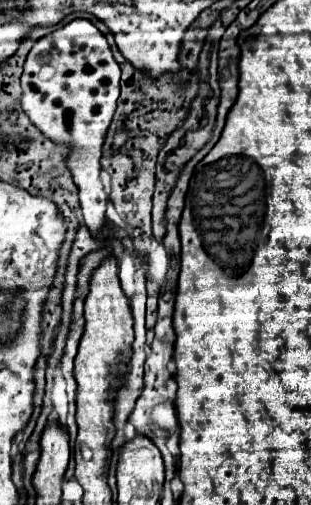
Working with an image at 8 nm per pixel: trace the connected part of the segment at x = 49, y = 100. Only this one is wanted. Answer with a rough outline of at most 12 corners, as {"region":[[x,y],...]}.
{"region":[[73,19],[37,39],[21,107],[69,149],[93,235],[121,69],[107,37]]}

